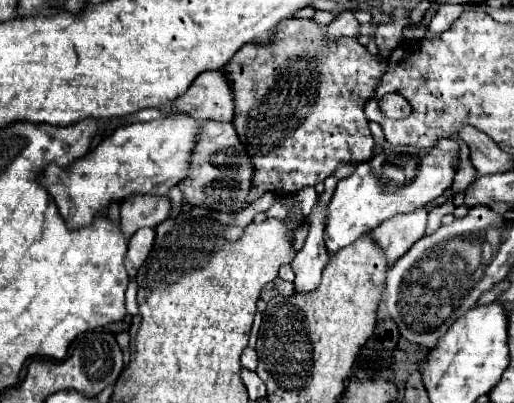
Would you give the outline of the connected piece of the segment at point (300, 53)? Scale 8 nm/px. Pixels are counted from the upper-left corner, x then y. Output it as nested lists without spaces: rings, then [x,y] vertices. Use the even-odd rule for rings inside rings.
[[[287,19],[283,21],[283,25],[279,25],[271,45],[245,45],[243,49],[239,49],[239,53],[235,53],[235,57],[231,59],[231,65],[225,65],[225,71],[229,75],[229,81],[233,85],[233,93],[235,93],[235,129],[239,133],[239,139],[243,141],[243,145],[247,145],[247,153],[251,153],[251,159],[255,161],[255,197],[259,199],[265,191],[273,191],[277,195],[283,193],[297,193],[299,189],[307,187],[307,185],[317,185],[319,181],[325,181],[325,177],[329,177],[339,163],[359,163],[359,161],[369,161],[375,149],[375,141],[373,135],[369,131],[369,121],[363,113],[365,103],[373,97],[383,73],[387,71],[387,61],[375,61],[369,51],[357,41],[357,39],[337,39],[337,41],[329,41],[325,37],[327,25],[321,25],[313,19]]]

